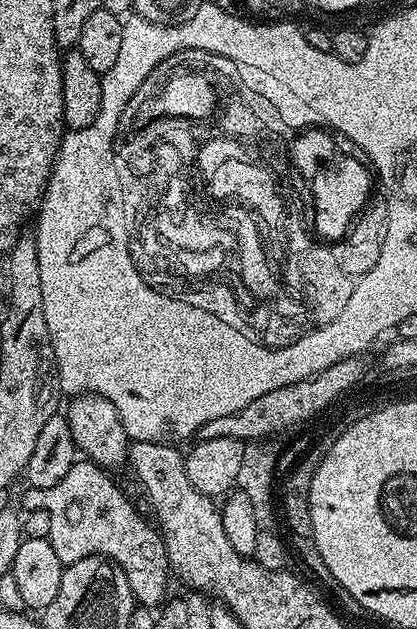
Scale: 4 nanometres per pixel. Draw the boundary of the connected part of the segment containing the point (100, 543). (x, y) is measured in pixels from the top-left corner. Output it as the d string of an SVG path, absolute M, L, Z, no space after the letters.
M89 460L76 461L72 464L72 468L68 468L68 476L64 476L64 480L60 480L60 484L43 490L27 489L25 509L47 510L56 520L70 518L70 522L63 524L63 532L66 534L86 534L87 547L85 549L91 554L98 554L101 558L110 559L121 568L132 588L135 603L146 608L157 607L167 601L168 593L166 594L166 589L170 586L170 578L172 579L166 541L162 539L161 533L153 525L150 527L142 519L141 512L126 499L125 492L106 474L109 473L96 462Z

